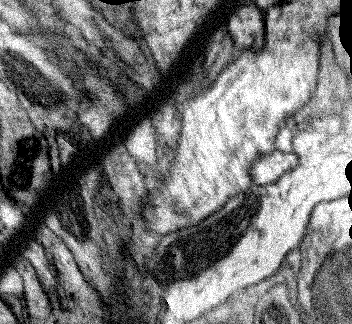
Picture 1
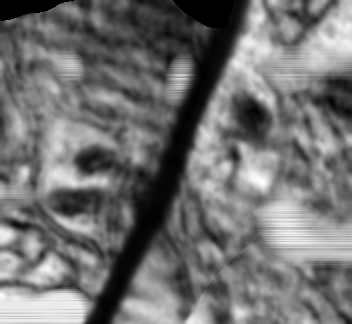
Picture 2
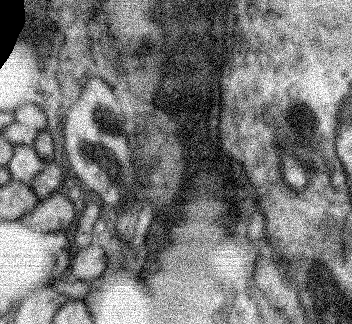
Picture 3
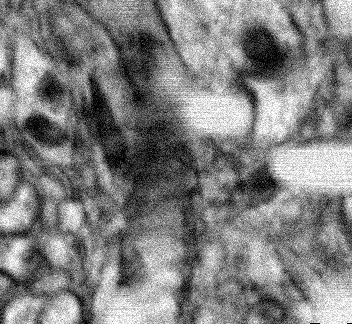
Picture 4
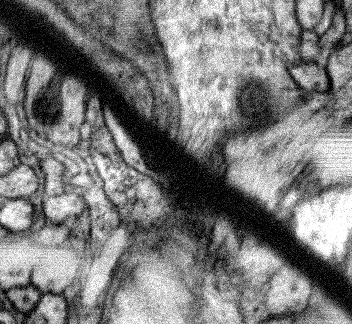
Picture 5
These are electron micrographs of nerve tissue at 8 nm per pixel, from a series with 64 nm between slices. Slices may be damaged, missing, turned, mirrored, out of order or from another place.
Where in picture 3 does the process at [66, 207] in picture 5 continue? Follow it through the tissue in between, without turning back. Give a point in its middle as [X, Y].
[89, 264]

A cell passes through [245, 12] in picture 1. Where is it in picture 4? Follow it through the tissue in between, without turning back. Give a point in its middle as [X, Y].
[310, 15]

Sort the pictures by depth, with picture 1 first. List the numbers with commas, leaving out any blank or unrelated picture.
1, 5, 4, 2, 3

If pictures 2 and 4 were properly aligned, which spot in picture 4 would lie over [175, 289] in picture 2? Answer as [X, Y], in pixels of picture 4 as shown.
[184, 203]

